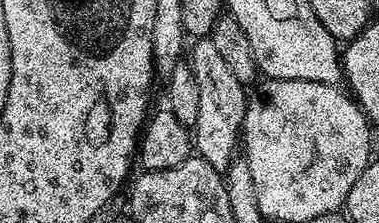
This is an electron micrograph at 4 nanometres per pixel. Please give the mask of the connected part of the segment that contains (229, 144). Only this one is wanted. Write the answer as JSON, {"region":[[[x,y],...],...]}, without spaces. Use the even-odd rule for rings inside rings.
{"region":[[[211,38],[195,40],[191,44],[190,55],[191,51],[190,62],[200,90],[198,121],[194,128],[194,151],[216,171],[224,173],[228,170],[232,160],[237,158],[238,148],[242,143],[244,114],[248,108],[246,87],[226,66],[226,61],[218,54]]]}

